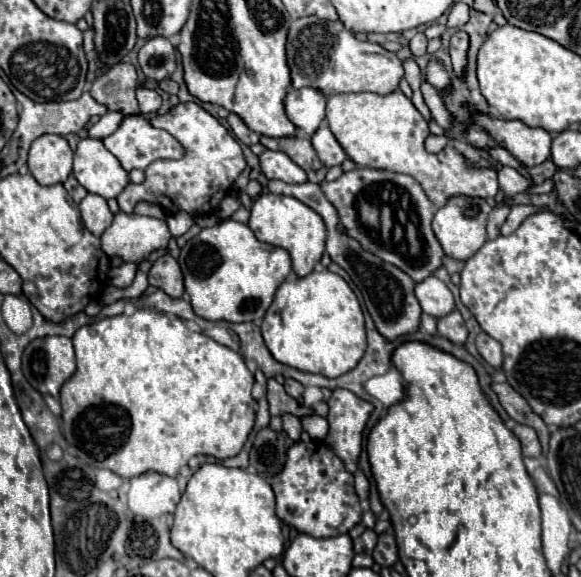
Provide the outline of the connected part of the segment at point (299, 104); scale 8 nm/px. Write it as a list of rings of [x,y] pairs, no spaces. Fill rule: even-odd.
[[[309,87],[289,89],[285,97],[285,113],[297,129],[311,137],[325,117],[325,97]]]

